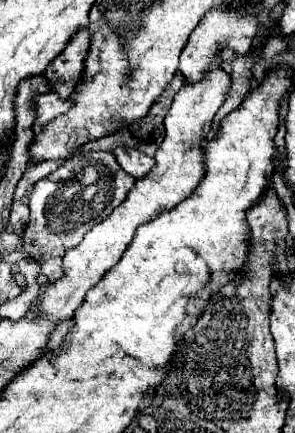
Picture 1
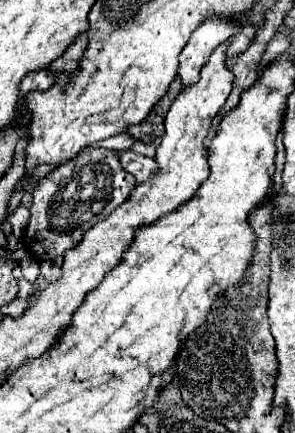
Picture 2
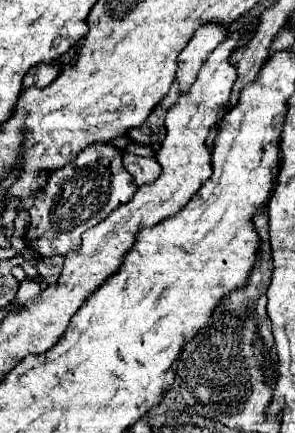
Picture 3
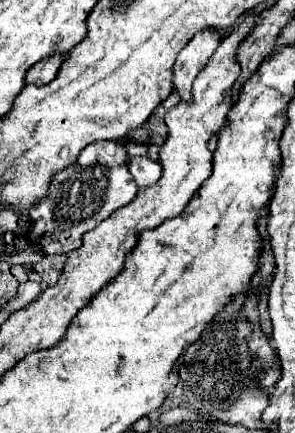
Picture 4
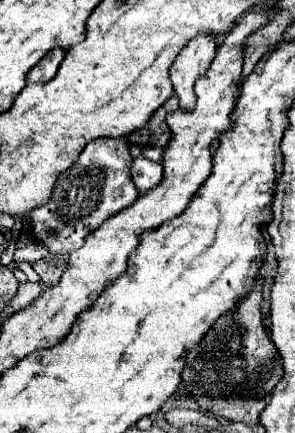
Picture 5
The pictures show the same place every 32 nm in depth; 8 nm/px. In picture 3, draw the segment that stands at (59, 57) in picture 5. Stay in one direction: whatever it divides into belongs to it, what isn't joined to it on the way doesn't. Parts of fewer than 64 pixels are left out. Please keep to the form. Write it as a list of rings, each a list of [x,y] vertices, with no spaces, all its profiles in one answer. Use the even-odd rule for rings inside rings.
[[[56,62],[52,64],[44,64],[44,68],[32,68],[32,72],[28,72],[22,80],[22,88],[30,88],[30,86],[36,86],[36,88],[46,88],[48,84],[52,84],[60,72],[56,72]]]

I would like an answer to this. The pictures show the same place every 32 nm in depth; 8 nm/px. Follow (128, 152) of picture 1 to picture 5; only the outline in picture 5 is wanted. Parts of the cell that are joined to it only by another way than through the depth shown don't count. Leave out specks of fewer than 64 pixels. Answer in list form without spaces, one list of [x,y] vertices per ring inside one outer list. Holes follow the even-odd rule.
[[[136,156],[132,160],[132,178],[134,178],[134,184],[140,192],[146,192],[150,188],[154,188],[156,184],[160,184],[162,180],[162,164],[158,162],[152,162],[144,156]]]

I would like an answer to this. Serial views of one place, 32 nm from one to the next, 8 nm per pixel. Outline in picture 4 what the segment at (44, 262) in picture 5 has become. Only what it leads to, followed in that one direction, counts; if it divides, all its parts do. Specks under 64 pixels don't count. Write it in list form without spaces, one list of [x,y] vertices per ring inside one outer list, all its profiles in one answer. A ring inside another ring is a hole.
[[[67,254],[44,256],[39,262],[33,264],[32,267],[41,276],[45,284],[52,286],[56,284],[60,274],[62,274],[66,258]]]

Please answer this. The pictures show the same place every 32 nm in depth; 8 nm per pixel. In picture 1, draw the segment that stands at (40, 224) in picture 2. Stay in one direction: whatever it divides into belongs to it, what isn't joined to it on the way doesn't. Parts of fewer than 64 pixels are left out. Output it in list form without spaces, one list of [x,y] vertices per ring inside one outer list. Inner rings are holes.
[[[98,150],[72,156],[64,166],[34,184],[28,198],[30,220],[22,234],[24,252],[38,264],[62,256],[66,248],[76,246],[92,226],[106,220],[112,210],[124,202],[134,182],[136,180],[116,164],[110,152]]]

